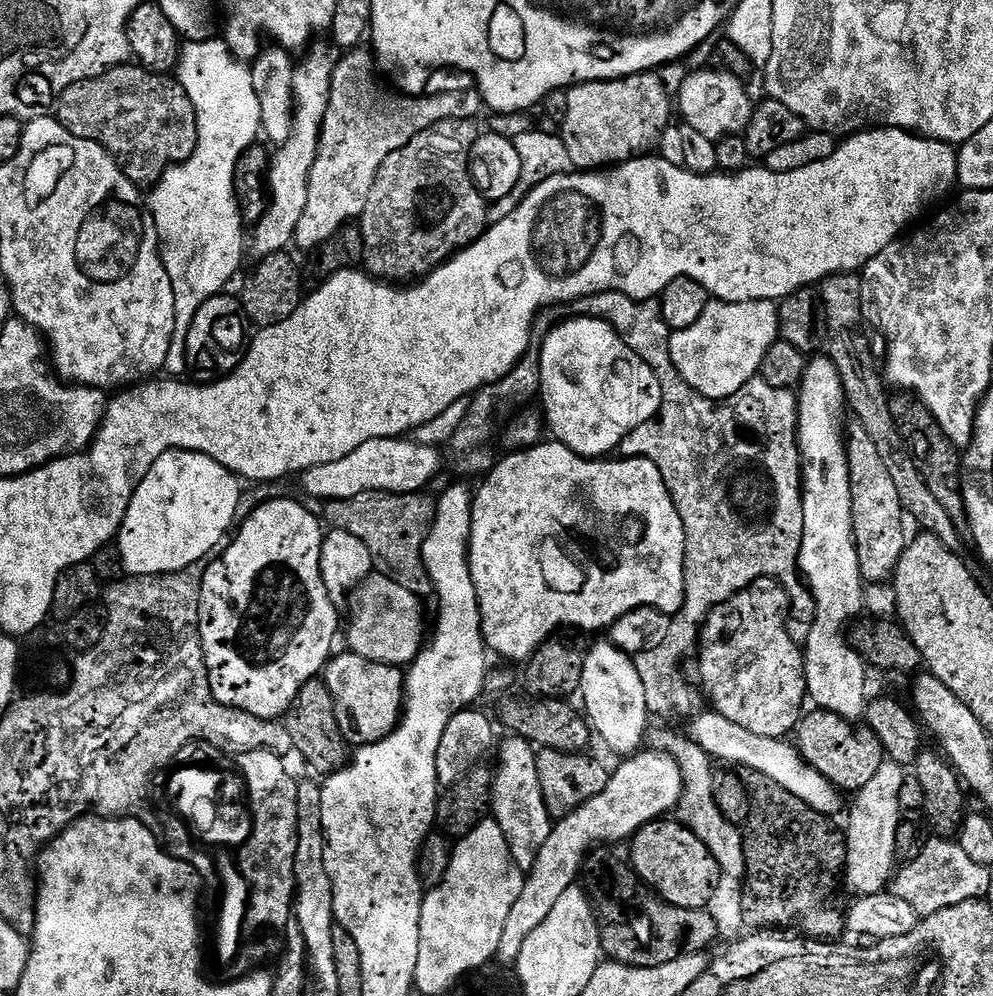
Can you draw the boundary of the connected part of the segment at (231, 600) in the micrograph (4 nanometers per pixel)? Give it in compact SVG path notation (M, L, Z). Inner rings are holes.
M268 500L261 508L256 508L248 516L248 521L240 528L240 533L232 540L232 545L210 563L204 570L204 581L200 584L200 644L204 647L204 661L208 667L210 690L222 706L230 706L242 710L246 714L254 714L254 718L279 721L298 698L298 690L306 682L317 679L323 673L330 657L333 655L332 643L336 640L336 608L332 605L332 596L328 581L322 578L320 559L322 558L322 542L325 529L320 529L322 520L308 508L303 508L296 500Z

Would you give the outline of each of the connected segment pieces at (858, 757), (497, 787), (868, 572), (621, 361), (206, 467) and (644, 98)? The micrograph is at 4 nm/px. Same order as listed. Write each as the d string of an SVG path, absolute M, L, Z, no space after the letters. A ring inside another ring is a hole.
M808 710L801 715L794 733L794 746L803 760L844 794L861 792L886 762L882 742L878 742L871 728L861 726L857 732L852 728L855 727L838 714Z
M512 734L507 738L509 740L500 748L500 765L494 768L490 812L498 826L502 826L502 834L506 834L514 862L521 872L527 874L535 866L542 846L546 846L546 838L550 838L554 821L542 794L537 749L521 736Z
M858 422L853 423L853 428L847 429L846 443L848 446L848 465L850 466L850 490L852 491L852 529L858 550L860 574L868 582L871 580L887 581L895 572L906 547L906 539L904 540L906 513L904 507L900 505L898 490L894 487L894 478L890 478L885 464L882 463L882 457L878 455L878 446L874 446L874 438L870 438L868 429L863 428Z
M573 315L573 320L560 324L548 332L540 348L538 365L541 372L539 402L544 403L543 419L555 439L572 448L579 456L604 458L615 453L620 444L638 426L657 418L664 406L660 400L658 378L649 371L646 360L624 340L618 328L597 316Z
M173 450L164 452L158 462L142 478L132 494L132 501L118 533L118 547L129 577L151 576L166 572L182 572L189 564L199 564L202 558L224 536L232 524L232 515L240 508L241 481L218 462L194 452Z
M639 72L621 80L601 78L567 89L567 113L558 135L564 141L566 154L570 154L573 169L603 170L628 160L639 160L659 149L672 112L674 116L674 100L668 97L663 78L656 75L660 74Z

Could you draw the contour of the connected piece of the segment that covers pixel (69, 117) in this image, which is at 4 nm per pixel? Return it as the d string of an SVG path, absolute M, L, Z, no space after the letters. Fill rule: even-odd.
M120 64L89 80L74 82L65 92L59 93L60 101L56 104L54 116L62 127L70 130L70 134L101 144L123 167L126 178L130 178L133 184L151 186L157 184L169 168L191 158L200 142L200 124L196 121L192 99L179 79L157 74L143 66L135 68L134 64Z

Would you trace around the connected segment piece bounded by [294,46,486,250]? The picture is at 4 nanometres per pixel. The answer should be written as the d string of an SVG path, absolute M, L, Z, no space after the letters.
M367 47L354 48L341 55L340 64L332 75L330 102L322 122L316 161L310 170L306 210L302 210L302 218L298 221L295 247L319 249L338 229L355 221L364 213L364 207L370 198L370 190L374 186L374 178L378 174L382 162L386 162L386 158L390 158L390 154L394 154L394 150L402 150L402 146L406 146L415 136L422 134L427 128L438 122L476 120L479 112L485 111L486 108L484 100L476 90L471 90L472 92L440 92L437 96L432 96L433 94L410 96L396 90L387 92L376 81L376 76L378 77L376 58Z

